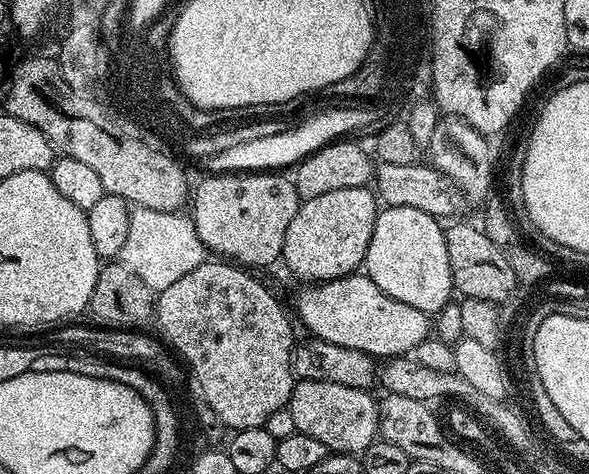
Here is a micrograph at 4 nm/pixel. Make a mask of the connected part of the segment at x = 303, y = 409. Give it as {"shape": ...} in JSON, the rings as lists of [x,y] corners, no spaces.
{"shape":[[[297,381],[292,388],[287,408],[294,415],[297,433],[318,439],[333,453],[361,454],[377,440],[380,410],[377,398],[367,389],[342,387],[342,383],[314,383]]]}

